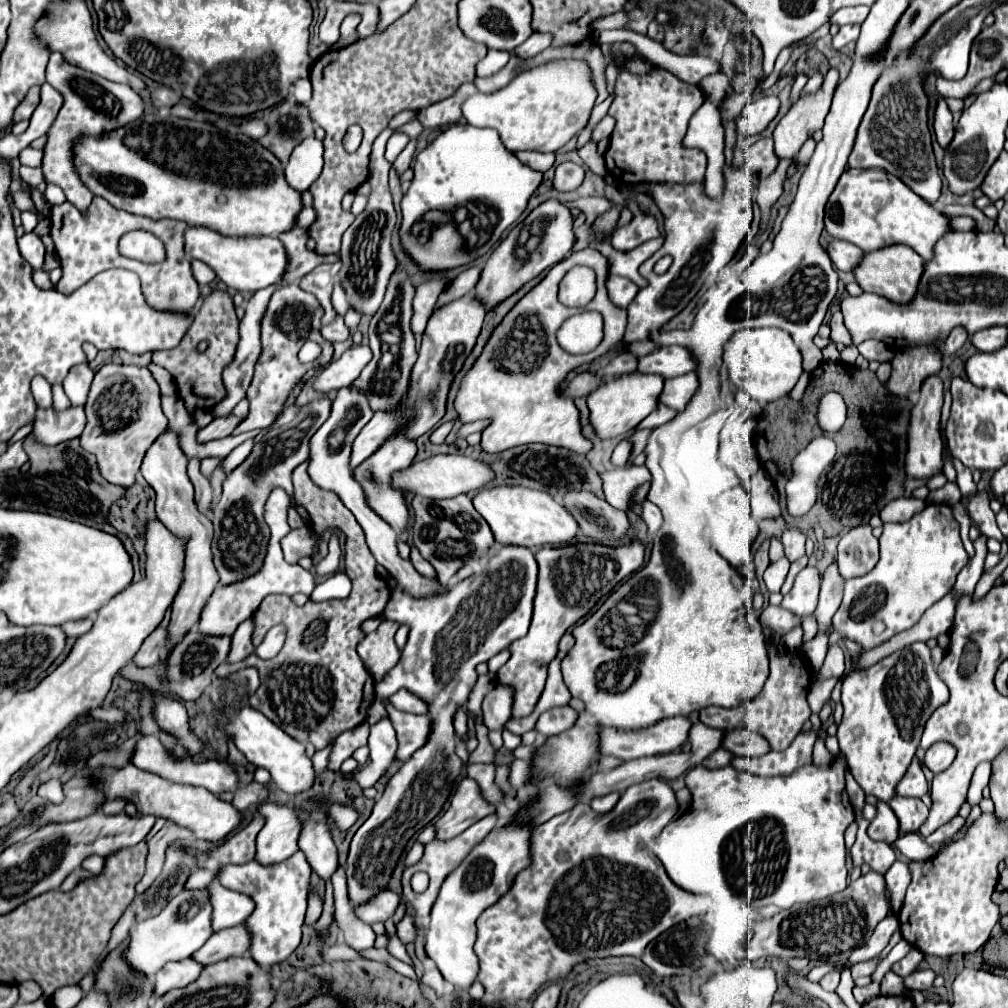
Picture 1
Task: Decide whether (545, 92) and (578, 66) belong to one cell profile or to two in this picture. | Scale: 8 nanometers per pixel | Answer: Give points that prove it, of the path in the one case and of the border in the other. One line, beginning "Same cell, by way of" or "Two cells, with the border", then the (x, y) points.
Same cell, by way of (567, 85)

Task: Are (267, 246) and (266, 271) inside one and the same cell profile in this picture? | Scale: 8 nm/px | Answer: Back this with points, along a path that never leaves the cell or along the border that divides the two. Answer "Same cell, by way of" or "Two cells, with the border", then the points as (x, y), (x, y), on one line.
Same cell, by way of (261, 260)

